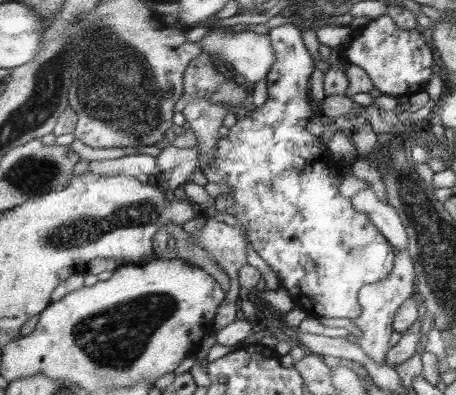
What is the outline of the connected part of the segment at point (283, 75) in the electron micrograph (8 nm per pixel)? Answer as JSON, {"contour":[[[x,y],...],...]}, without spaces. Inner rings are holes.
{"contour":[[[294,24],[274,27],[267,35],[272,39],[274,51],[277,51],[277,60],[265,82],[267,100],[229,128],[228,135],[218,140],[213,161],[205,167],[207,182],[232,189],[231,195],[216,197],[214,207],[236,215],[260,259],[271,267],[280,286],[290,293],[294,307],[304,309],[309,315],[354,320],[362,313],[362,287],[388,277],[397,254],[393,244],[365,213],[358,211],[352,199],[340,194],[341,183],[351,177],[353,163],[335,160],[327,149],[320,147],[322,137],[306,131],[306,123],[316,115],[306,93],[314,61],[302,43],[298,27]],[[335,167],[339,171],[338,177],[332,173]]]}

